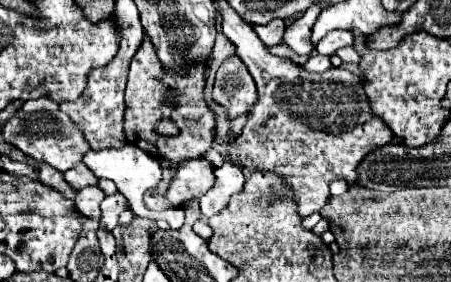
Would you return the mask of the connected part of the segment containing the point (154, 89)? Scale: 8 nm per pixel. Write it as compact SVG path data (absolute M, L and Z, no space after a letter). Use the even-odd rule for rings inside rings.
M145 37L141 49L131 61L129 81L125 89L125 137L127 143L141 147L145 153L167 159L171 163L179 163L181 159L195 159L203 157L215 139L215 117L209 111L207 103L203 101L203 87L205 87L205 67L193 65L187 77L177 77L175 73L163 71L151 41ZM159 119L171 119L179 127L179 135L175 137L161 137L153 131Z

